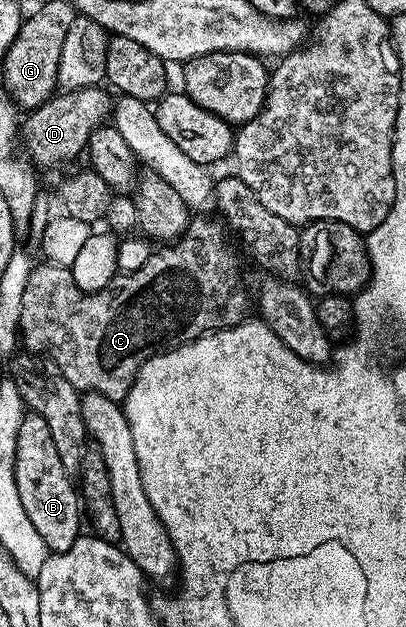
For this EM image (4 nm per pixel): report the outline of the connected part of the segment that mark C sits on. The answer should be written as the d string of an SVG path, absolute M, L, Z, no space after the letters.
M195 217L193 221L191 221L190 225L187 226L185 234L182 235L181 238L177 239L173 244L166 244L163 245L161 248L155 249L153 253L150 255L150 259L145 262L143 266L140 268L136 268L135 270L131 270L129 272L119 272L115 274L112 281L109 282L109 284L104 287L102 290L96 291L94 294L84 294L81 290L79 290L78 285L74 283L72 280L72 272L70 271L69 266L58 266L55 264L55 262L51 262L49 260L43 261L43 266L40 266L40 264L35 265L33 267L33 273L28 276L28 284L25 285L23 299L21 301L21 309L20 309L20 318L19 318L19 331L20 331L20 338L21 341L26 346L25 349L30 352L37 352L39 355L45 356L50 359L51 362L56 363L58 366L58 373L63 374L63 376L70 381L73 386L75 386L78 391L80 392L89 392L92 394L99 394L100 396L106 396L108 400L112 400L116 403L121 403L123 399L126 397L126 393L130 391L132 388L132 384L134 383L134 377L138 374L138 369L145 364L146 361L150 359L150 357L155 354L156 350L155 348L173 348L175 346L181 346L184 342L194 342L198 338L201 338L204 334L209 334L216 330L227 330L229 326L239 326L240 323L247 321L248 314L246 314L246 294L244 291L242 291L242 282L240 279L238 279L238 262L236 259L233 258L232 255L230 255L230 250L228 247L226 247L226 242L224 239L222 239L222 230L220 227L217 226L214 222L209 222L206 218L198 218Z

